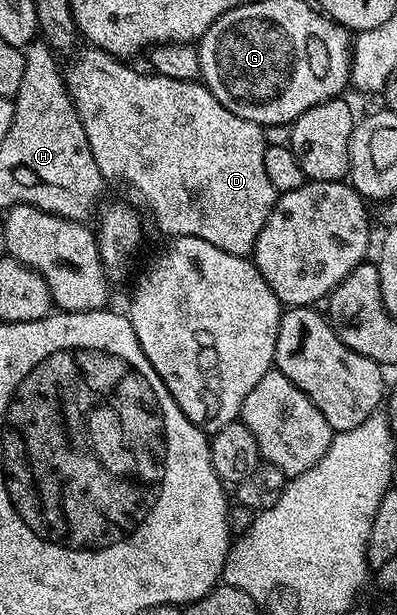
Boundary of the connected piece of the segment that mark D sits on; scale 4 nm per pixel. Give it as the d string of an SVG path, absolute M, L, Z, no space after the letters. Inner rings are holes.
M95 49L81 50L80 59L76 59L72 64L67 64L64 71L64 83L68 86L70 97L78 109L78 117L82 121L82 129L86 129L86 137L90 141L90 153L94 153L94 161L98 169L104 174L105 180L117 179L120 183L125 183L134 194L140 198L141 208L149 207L152 210L152 219L156 222L156 227L160 231L165 231L168 237L177 235L193 235L202 241L210 241L210 245L218 245L226 253L235 255L251 256L252 246L256 244L258 233L262 233L262 225L268 223L268 218L272 212L272 206L276 204L278 192L274 185L270 185L270 177L266 177L266 168L262 157L266 146L266 131L260 124L254 121L246 121L238 117L238 113L230 113L218 97L214 97L211 91L200 81L174 81L174 77L162 77L155 73L143 75L140 71L135 71L125 60L117 59L116 56L97 51Z

